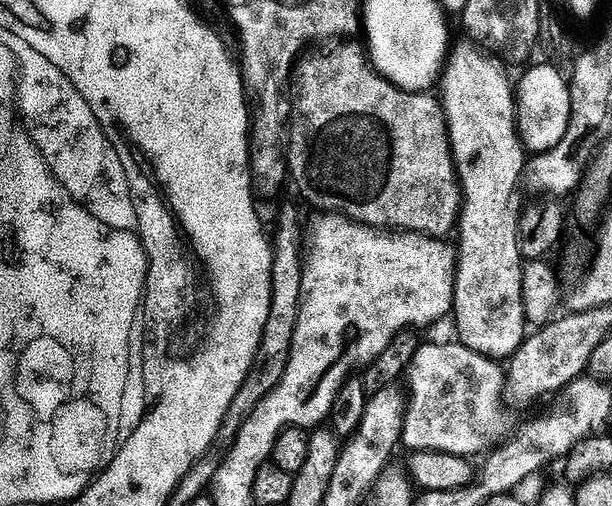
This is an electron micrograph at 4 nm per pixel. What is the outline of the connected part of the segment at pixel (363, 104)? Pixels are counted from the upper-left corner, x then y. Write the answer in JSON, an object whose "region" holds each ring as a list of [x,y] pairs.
{"region":[[[363,49],[360,50],[332,50],[329,54],[320,54],[317,58],[307,58],[299,63],[298,69],[294,74],[294,82],[300,85],[300,95],[295,95],[294,98],[294,121],[290,126],[290,133],[287,135],[286,142],[286,165],[290,171],[291,181],[296,181],[296,186],[313,202],[316,206],[321,206],[319,209],[324,212],[331,212],[334,214],[340,214],[348,218],[351,222],[357,222],[361,226],[368,226],[375,228],[380,232],[403,232],[406,234],[418,234],[421,236],[427,236],[430,238],[436,238],[439,240],[444,240],[449,237],[448,233],[455,231],[458,226],[458,219],[460,217],[460,208],[462,205],[462,191],[460,188],[460,183],[456,176],[456,164],[452,160],[452,145],[448,143],[448,122],[444,119],[444,107],[442,105],[441,99],[439,97],[433,96],[428,92],[413,92],[410,90],[400,89],[395,83],[391,81],[388,77],[384,77],[375,66],[372,64],[372,59]]]}

